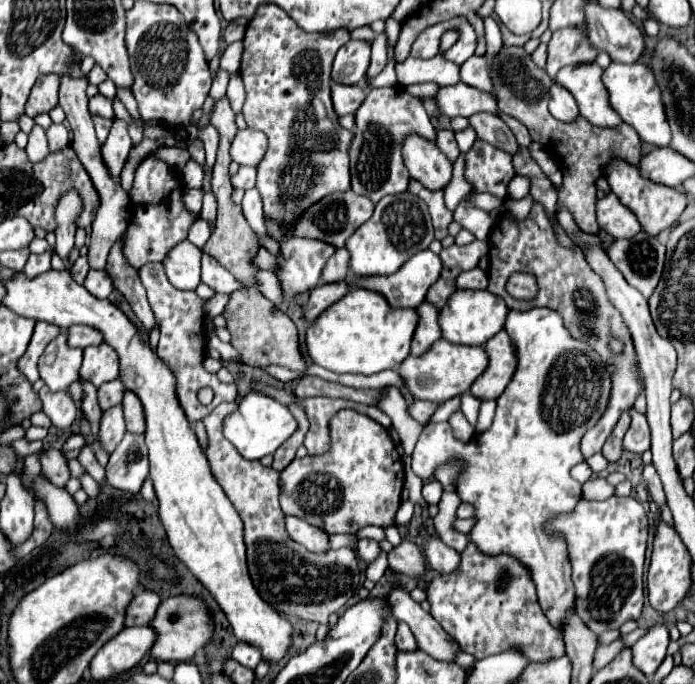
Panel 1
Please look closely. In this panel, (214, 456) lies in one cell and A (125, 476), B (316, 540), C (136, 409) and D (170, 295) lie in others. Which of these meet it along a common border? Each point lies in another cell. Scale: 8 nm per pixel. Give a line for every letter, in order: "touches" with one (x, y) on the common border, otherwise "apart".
A: apart
B: touches (297, 542)
C: apart
D: touches (217, 406)

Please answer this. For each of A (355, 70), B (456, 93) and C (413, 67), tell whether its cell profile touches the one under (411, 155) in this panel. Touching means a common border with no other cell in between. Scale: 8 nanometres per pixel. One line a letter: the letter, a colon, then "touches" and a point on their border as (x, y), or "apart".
A: apart
B: apart
C: apart

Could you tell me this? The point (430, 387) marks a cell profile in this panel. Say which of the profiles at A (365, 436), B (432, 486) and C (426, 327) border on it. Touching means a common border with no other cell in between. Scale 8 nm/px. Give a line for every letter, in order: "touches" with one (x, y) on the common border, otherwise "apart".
A: apart
B: apart
C: touches (425, 352)

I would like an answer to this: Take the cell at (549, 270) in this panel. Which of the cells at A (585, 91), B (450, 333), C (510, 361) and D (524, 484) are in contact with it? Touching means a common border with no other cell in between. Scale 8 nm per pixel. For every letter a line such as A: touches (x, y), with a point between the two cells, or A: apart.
A: apart
B: touches (500, 296)
C: apart
D: touches (593, 349)

